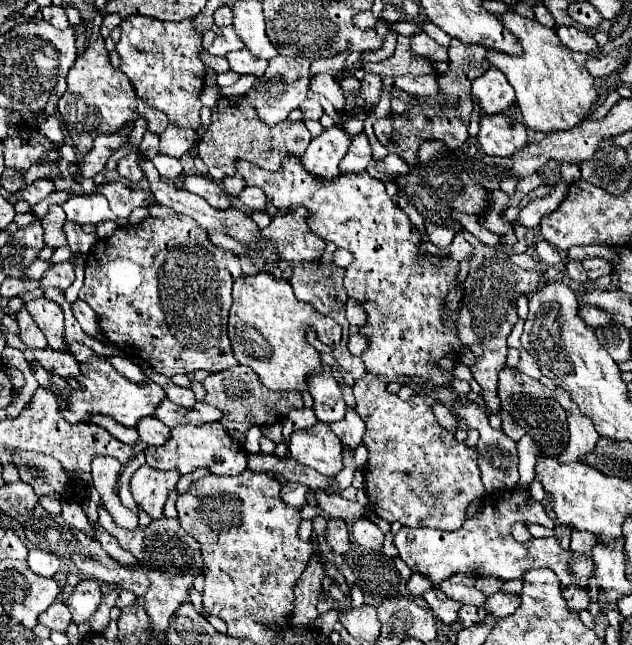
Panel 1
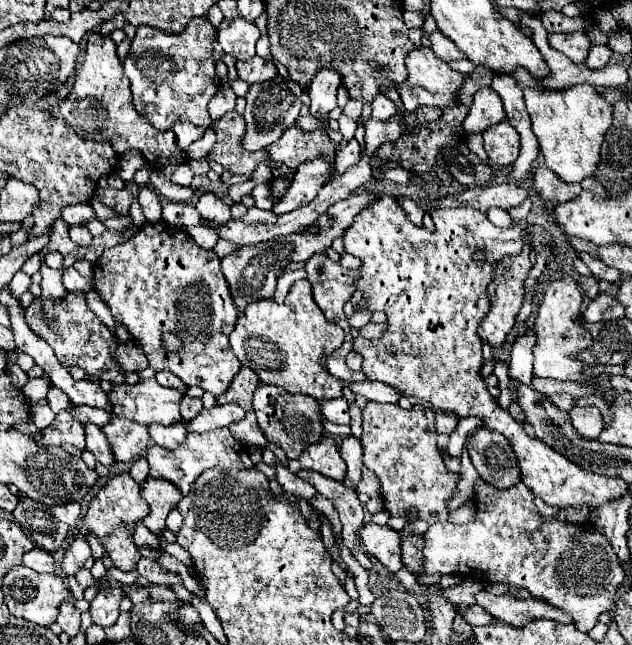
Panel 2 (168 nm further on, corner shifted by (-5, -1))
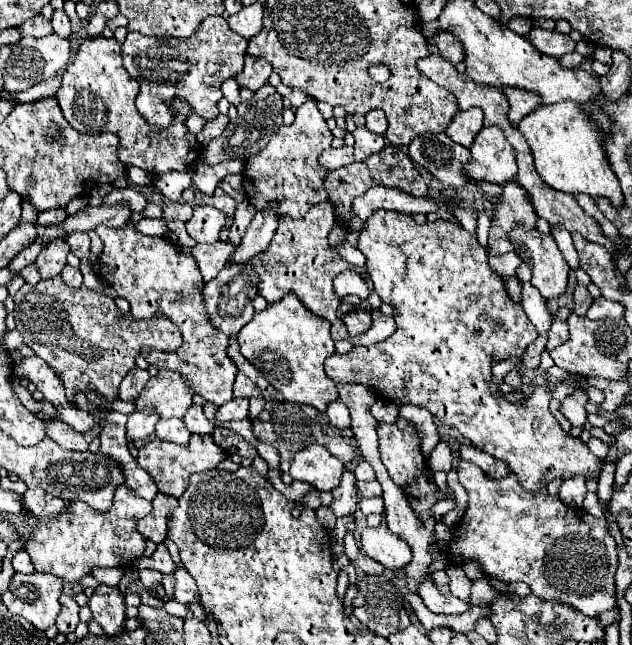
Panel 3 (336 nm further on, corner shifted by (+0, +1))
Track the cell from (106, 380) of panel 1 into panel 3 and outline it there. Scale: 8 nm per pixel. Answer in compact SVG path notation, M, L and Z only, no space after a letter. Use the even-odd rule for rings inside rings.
M159 370L157 376L149 378L141 396L133 400L137 410L153 408L159 418L183 418L187 408L191 406L193 388L171 370Z

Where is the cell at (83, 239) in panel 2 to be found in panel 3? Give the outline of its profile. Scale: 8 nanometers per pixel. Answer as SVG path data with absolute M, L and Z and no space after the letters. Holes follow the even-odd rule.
M71 232L71 236L67 236L67 242L71 246L71 252L79 258L91 263L90 254L90 238L87 234L79 234L79 232Z

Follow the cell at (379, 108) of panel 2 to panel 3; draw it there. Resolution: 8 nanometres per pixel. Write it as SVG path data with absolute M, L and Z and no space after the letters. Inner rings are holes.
M375 108L375 110L371 110L371 112L367 112L365 114L365 120L367 120L367 128L371 130L371 132L375 132L375 134L385 134L385 130L387 130L387 116L385 116L385 112L381 110L381 108Z

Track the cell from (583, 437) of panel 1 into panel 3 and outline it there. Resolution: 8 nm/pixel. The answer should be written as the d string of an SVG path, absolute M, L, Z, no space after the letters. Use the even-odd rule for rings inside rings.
M573 392L571 396L567 396L561 402L561 414L575 426L575 428L583 428L587 422L587 412L585 412L585 404L587 404L587 394L585 392Z

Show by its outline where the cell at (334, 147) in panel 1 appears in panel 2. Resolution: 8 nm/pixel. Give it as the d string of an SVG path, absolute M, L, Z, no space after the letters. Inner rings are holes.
M318 158L314 162L304 162L302 166L298 166L298 172L288 192L274 204L272 212L280 216L300 208L302 204L308 204L330 178L334 178L334 170L324 162L324 158Z

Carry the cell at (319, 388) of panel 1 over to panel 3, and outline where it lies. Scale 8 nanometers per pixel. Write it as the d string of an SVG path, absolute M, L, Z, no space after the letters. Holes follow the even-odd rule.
M335 400L327 406L327 416L335 428L349 428L351 426L351 416L347 412L347 406L341 400Z

